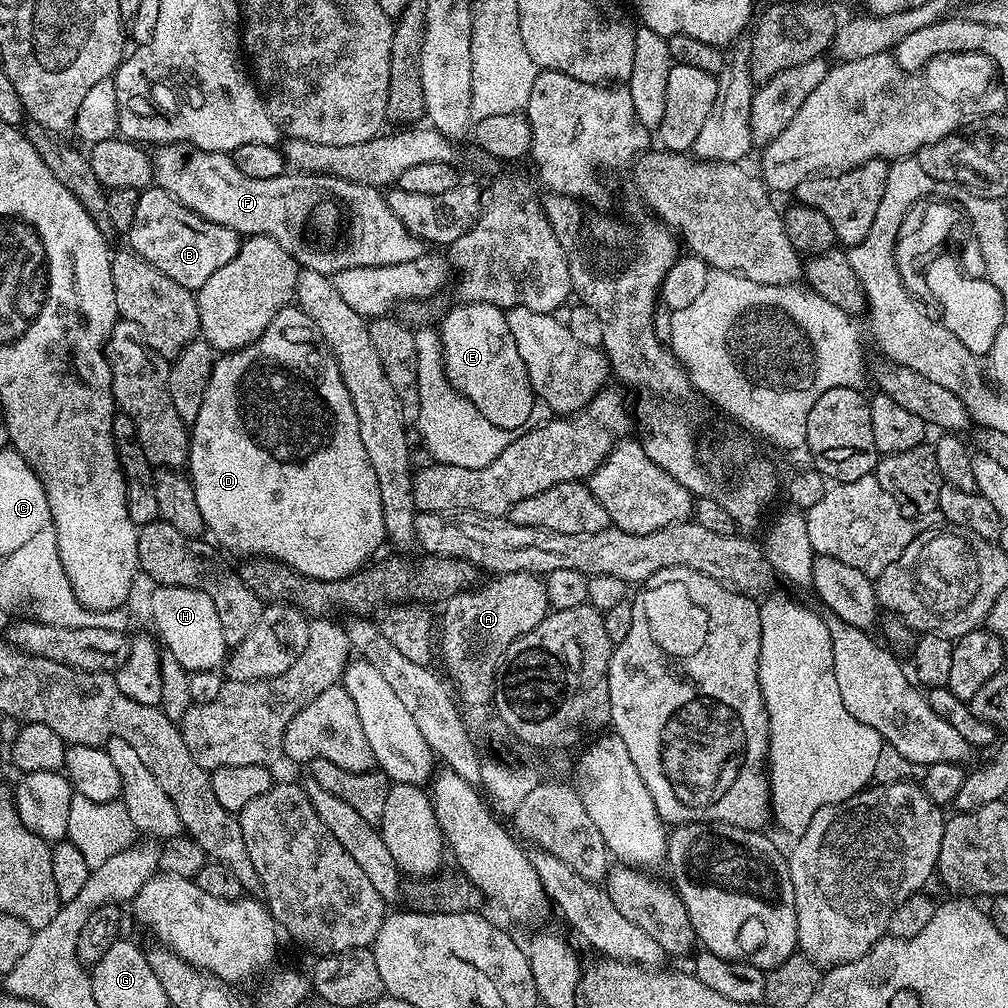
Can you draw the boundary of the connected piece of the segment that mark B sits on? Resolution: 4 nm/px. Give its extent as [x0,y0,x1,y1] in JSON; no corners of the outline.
[126,186,242,290]

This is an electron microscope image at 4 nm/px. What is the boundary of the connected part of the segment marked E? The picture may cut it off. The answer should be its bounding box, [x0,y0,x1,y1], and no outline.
[438,302,534,433]

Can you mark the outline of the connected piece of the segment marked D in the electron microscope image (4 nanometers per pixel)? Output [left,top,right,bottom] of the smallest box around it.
[186,306,385,580]

